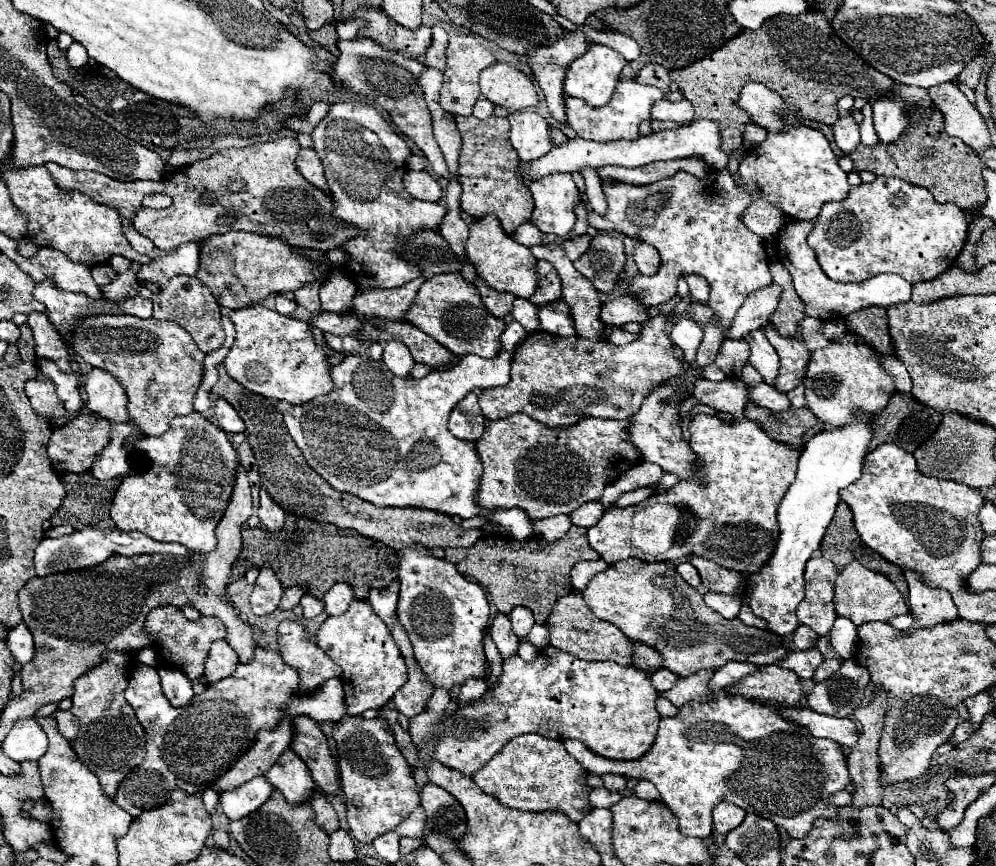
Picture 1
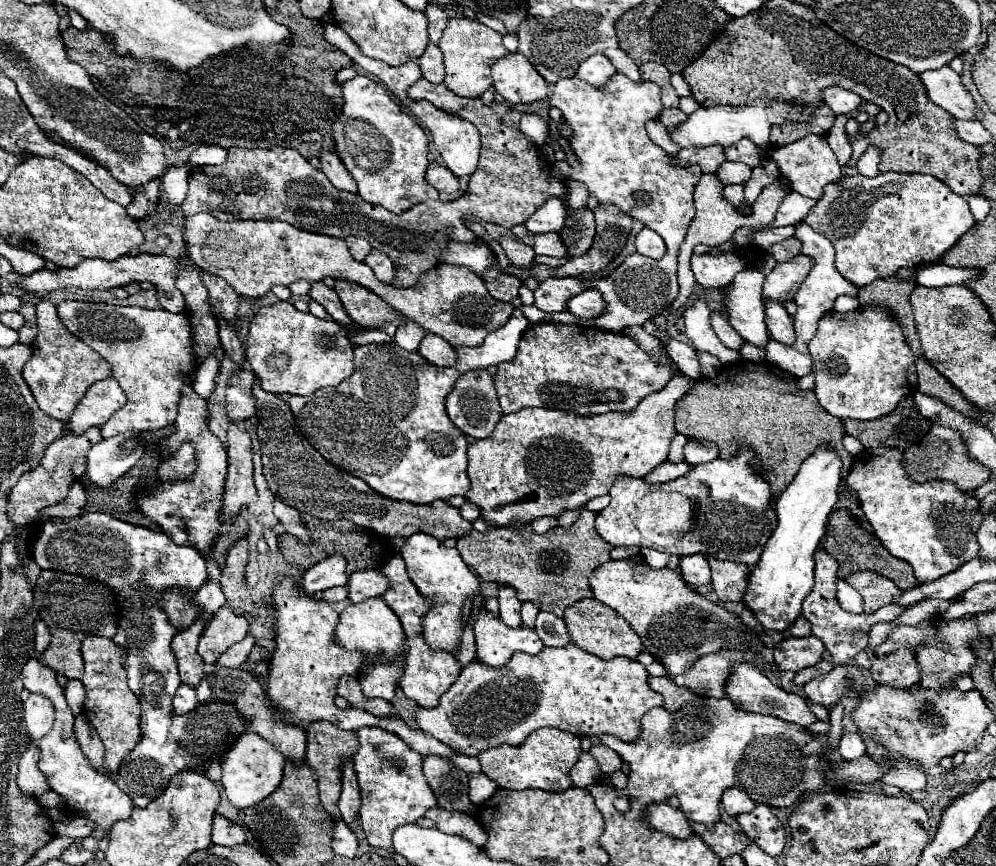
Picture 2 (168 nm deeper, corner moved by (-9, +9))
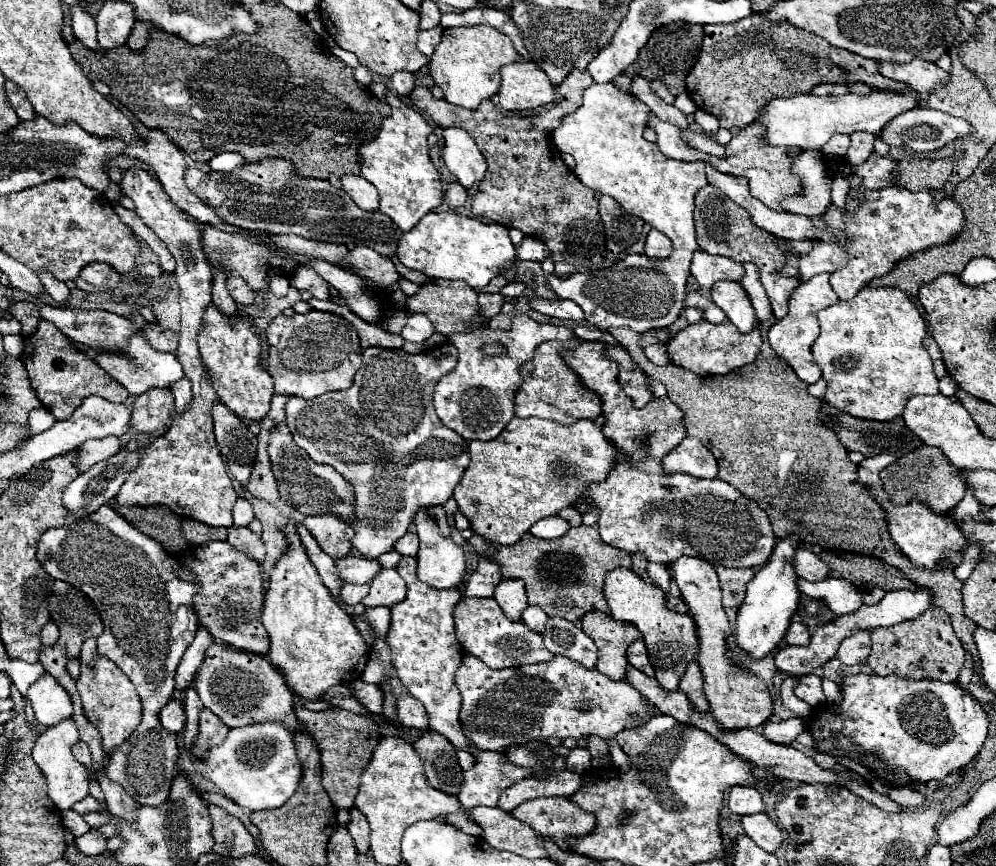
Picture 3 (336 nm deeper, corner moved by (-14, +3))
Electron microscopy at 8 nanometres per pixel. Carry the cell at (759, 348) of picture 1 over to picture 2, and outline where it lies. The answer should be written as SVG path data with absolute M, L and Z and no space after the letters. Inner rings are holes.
M755 266L741 270L731 282L725 304L729 306L729 324L753 346L767 346L771 334L765 326L765 308L761 298L763 272Z

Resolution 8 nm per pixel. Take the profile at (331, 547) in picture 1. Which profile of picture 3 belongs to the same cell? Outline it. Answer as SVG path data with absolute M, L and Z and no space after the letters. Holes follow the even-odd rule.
M184 518L182 520L182 532L184 532L184 538L192 546L196 546L196 544L206 544L206 542L214 542L214 540L226 540L228 528L212 528L212 526L198 522L198 520Z

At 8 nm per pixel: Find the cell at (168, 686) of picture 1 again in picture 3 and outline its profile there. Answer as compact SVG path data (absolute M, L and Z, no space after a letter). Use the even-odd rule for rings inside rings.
M170 700L162 710L160 710L160 724L164 726L164 730L180 734L184 730L186 724L186 712L182 708L182 704L178 700Z

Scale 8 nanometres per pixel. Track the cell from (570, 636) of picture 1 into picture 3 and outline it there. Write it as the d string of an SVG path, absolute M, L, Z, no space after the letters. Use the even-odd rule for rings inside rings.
M588 612L582 620L582 630L594 640L598 648L598 664L596 670L608 676L610 680L622 680L628 668L626 648L636 640L642 638L640 632L628 624L618 622L610 614L604 612Z

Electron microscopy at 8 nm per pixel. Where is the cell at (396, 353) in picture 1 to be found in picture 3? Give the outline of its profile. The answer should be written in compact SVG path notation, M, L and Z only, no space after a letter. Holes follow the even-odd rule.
M406 312L406 326L402 328L400 336L408 342L426 342L434 334L434 326L422 314Z

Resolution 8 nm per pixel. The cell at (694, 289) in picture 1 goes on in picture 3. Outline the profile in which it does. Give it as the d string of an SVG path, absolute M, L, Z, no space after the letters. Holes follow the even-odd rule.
M702 250L694 252L692 276L706 290L710 290L712 284L718 280L740 280L742 274L744 274L744 268L740 262L728 260L724 256L712 256Z

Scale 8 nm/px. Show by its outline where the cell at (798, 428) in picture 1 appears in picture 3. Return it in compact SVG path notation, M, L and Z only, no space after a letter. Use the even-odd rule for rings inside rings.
M612 328L610 334L630 352L632 360L636 360L638 366L648 376L660 380L666 386L668 398L686 412L684 426L686 426L688 436L696 436L714 454L718 462L718 478L732 484L746 498L756 500L756 504L768 514L776 538L782 540L784 536L796 534L800 544L818 544L824 550L834 550L834 552L842 550L842 552L852 552L852 554L874 556L902 570L904 576L912 580L916 586L930 588L930 592L934 592L934 604L946 610L946 614L952 620L952 628L956 636L966 644L974 660L974 668L976 672L980 672L978 652L972 638L976 624L970 622L962 612L962 590L960 590L962 582L954 578L952 568L926 572L924 568L910 564L910 560L902 556L902 550L894 544L890 536L884 510L880 508L880 504L874 504L874 500L866 494L862 482L858 480L856 464L848 460L848 452L840 444L836 434L820 424L818 414L820 414L822 400L808 394L808 384L798 380L794 370L790 370L790 366L782 358L778 358L770 342L762 342L758 360L754 364L744 366L738 372L730 372L724 376L696 376L674 364L668 364L664 368L652 364L646 358L644 350L640 348L640 342L638 342L640 334L636 334L630 328Z

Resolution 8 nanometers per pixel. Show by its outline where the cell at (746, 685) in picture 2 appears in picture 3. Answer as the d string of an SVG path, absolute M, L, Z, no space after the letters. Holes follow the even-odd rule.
M680 556L674 562L670 562L670 572L674 582L680 588L682 600L688 606L688 614L694 618L694 624L696 624L696 632L700 640L696 662L700 664L702 678L704 678L704 694L710 704L710 714L718 722L718 728L734 732L734 730L756 728L764 724L772 714L770 692L760 678L748 672L742 672L728 658L728 648L724 638L730 628L730 622L722 608L722 590L720 590L720 582L714 566L702 558Z

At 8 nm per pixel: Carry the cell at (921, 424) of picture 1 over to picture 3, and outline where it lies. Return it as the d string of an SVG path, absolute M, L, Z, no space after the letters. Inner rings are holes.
M822 402L822 408L820 408L820 414L818 414L820 422L834 430L838 440L844 444L844 448L848 452L860 452L864 456L874 456L878 452L886 452L886 454L892 454L892 456L904 456L906 452L912 452L914 448L920 448L922 446L922 440L918 440L918 436L914 432L910 432L910 428L906 428L904 420L902 418L896 418L892 422L874 422L874 420L858 420L856 416L850 416L838 408L834 408L832 404L824 404Z

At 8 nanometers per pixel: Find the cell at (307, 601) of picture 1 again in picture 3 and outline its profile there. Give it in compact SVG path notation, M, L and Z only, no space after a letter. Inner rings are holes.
M344 584L340 598L342 598L342 602L354 606L354 604L362 602L362 598L366 596L368 590L370 590L368 584Z

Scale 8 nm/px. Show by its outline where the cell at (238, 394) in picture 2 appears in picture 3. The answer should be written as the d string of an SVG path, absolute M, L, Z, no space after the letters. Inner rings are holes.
M210 304L204 312L202 330L198 332L198 348L210 382L214 382L214 390L220 396L220 402L240 418L260 422L270 410L274 382L262 366L262 340L256 324L244 314L228 318L218 312L214 304Z

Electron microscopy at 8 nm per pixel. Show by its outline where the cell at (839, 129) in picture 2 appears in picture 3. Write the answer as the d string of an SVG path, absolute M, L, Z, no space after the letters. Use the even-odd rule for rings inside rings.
M836 176L836 180L832 180L832 204L840 210L846 208L846 196L848 196L848 180L844 180L842 176Z

